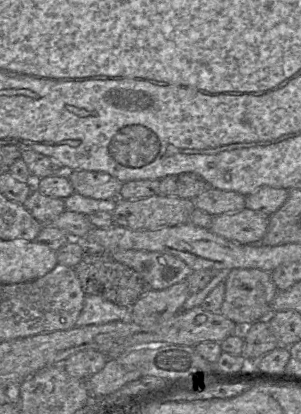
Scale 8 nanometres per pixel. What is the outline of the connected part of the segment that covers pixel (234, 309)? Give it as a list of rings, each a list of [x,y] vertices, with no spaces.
[[[232,269],[224,279],[225,297],[220,313],[241,328],[266,319],[278,290],[271,272],[260,269]]]

